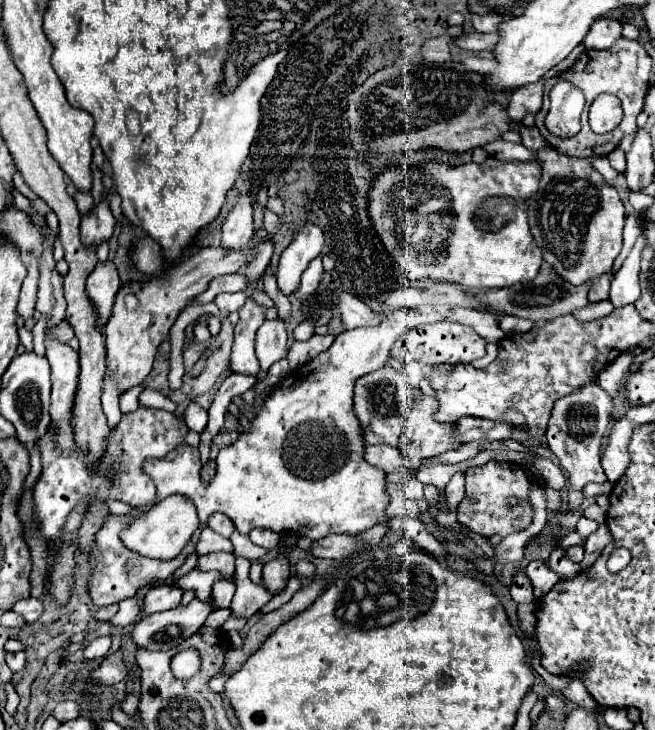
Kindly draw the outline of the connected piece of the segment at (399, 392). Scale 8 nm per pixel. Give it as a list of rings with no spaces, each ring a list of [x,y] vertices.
[[[385,364],[383,368],[361,376],[355,382],[355,396],[353,396],[353,404],[355,404],[355,414],[361,422],[363,428],[363,436],[365,442],[371,446],[379,446],[379,444],[387,444],[393,448],[399,448],[399,438],[403,436],[403,412],[409,406],[407,402],[407,390],[409,382],[405,380],[405,376],[401,372],[397,372],[393,366]]]

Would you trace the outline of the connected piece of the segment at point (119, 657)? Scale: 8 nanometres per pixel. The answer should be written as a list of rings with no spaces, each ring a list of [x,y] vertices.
[[[123,650],[105,656],[105,660],[91,672],[91,678],[99,684],[117,684],[127,678],[127,666],[123,662]]]

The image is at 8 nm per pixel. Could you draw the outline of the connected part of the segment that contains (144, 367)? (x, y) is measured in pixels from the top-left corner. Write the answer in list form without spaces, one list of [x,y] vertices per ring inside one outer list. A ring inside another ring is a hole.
[[[209,246],[209,248],[203,248],[199,254],[187,258],[185,262],[165,270],[157,278],[151,278],[145,282],[131,280],[127,284],[121,284],[115,296],[111,318],[105,324],[105,336],[107,336],[105,344],[107,344],[107,364],[109,364],[107,368],[109,372],[117,374],[117,382],[123,392],[129,390],[131,386],[141,384],[147,378],[153,366],[153,358],[157,354],[157,346],[163,340],[167,340],[169,330],[175,318],[179,316],[179,312],[197,294],[201,294],[215,276],[231,274],[231,272],[239,272],[239,254],[223,254],[223,246]],[[141,292],[145,296],[139,296]],[[127,294],[135,294],[139,300],[133,312],[125,308]]]

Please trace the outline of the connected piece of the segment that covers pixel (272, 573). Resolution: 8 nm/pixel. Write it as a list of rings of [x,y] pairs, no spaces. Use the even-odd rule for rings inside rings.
[[[279,554],[263,566],[263,584],[271,592],[281,592],[290,576],[291,570],[287,554]]]

